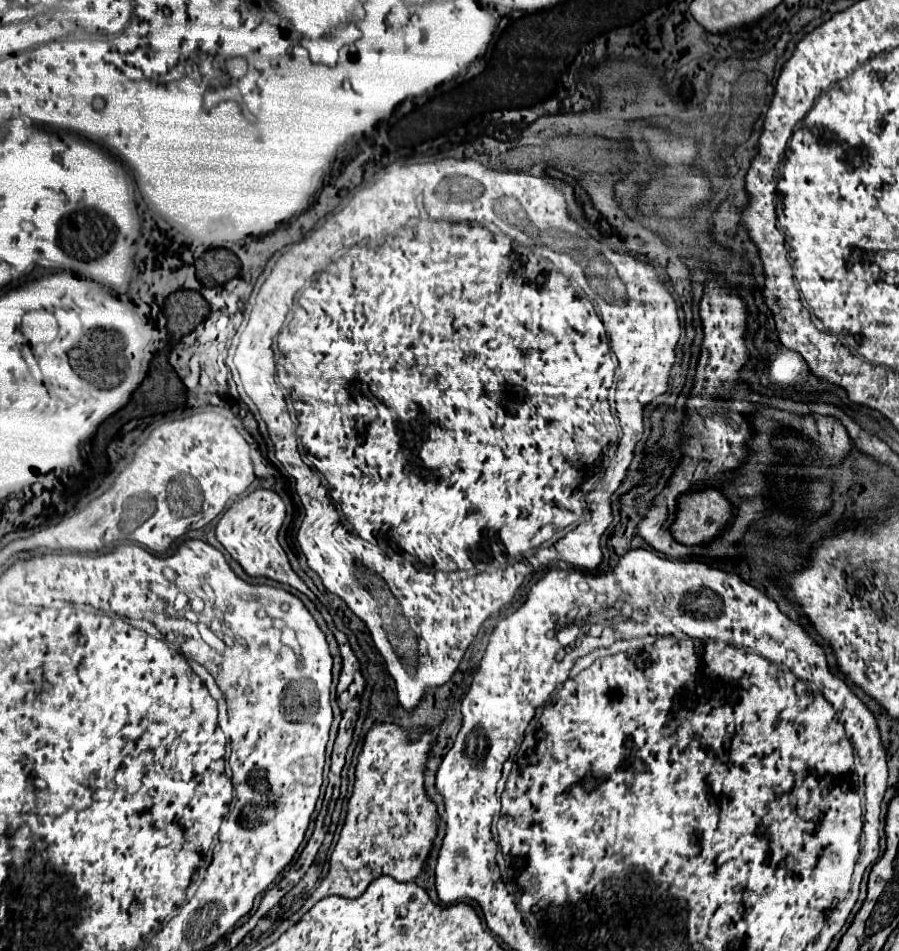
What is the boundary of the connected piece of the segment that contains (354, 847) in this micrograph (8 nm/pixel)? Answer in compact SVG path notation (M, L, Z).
M375 723L363 741L355 767L355 787L349 799L345 825L331 855L329 873L315 893L305 901L299 917L319 899L339 895L355 899L363 895L369 881L381 875L393 875L397 881L415 881L421 873L439 829L435 801L425 793L423 769L435 747L437 735L425 731L419 739L409 739L409 727L395 723Z

